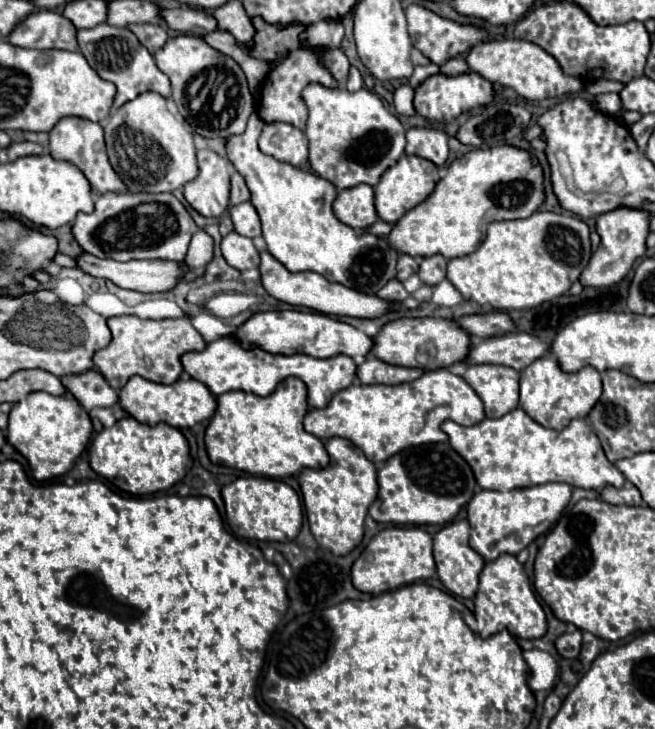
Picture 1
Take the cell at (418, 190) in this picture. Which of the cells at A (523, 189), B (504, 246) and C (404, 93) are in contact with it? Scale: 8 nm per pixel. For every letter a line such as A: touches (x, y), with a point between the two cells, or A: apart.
A: touches (423, 201)
B: apart
C: apart

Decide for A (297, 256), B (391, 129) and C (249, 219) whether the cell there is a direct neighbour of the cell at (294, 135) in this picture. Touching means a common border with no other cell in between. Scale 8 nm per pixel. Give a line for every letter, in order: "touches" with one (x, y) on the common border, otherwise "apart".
A: touches (274, 156)
B: touches (308, 147)
C: apart

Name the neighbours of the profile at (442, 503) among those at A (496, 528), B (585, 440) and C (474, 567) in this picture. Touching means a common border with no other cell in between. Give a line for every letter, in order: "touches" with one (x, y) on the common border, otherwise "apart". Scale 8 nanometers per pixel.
A: touches (469, 500)
B: touches (464, 459)
C: touches (450, 521)

